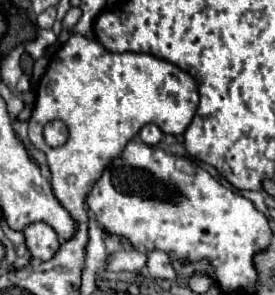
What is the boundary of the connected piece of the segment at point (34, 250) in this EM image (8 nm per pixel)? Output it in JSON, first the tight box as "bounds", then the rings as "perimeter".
{"bounds":[24,223,60,261],"perimeter":[[[46,223],[28,225],[24,229],[24,237],[26,237],[26,247],[32,253],[32,257],[40,259],[40,261],[52,259],[60,247],[56,231]]]}

